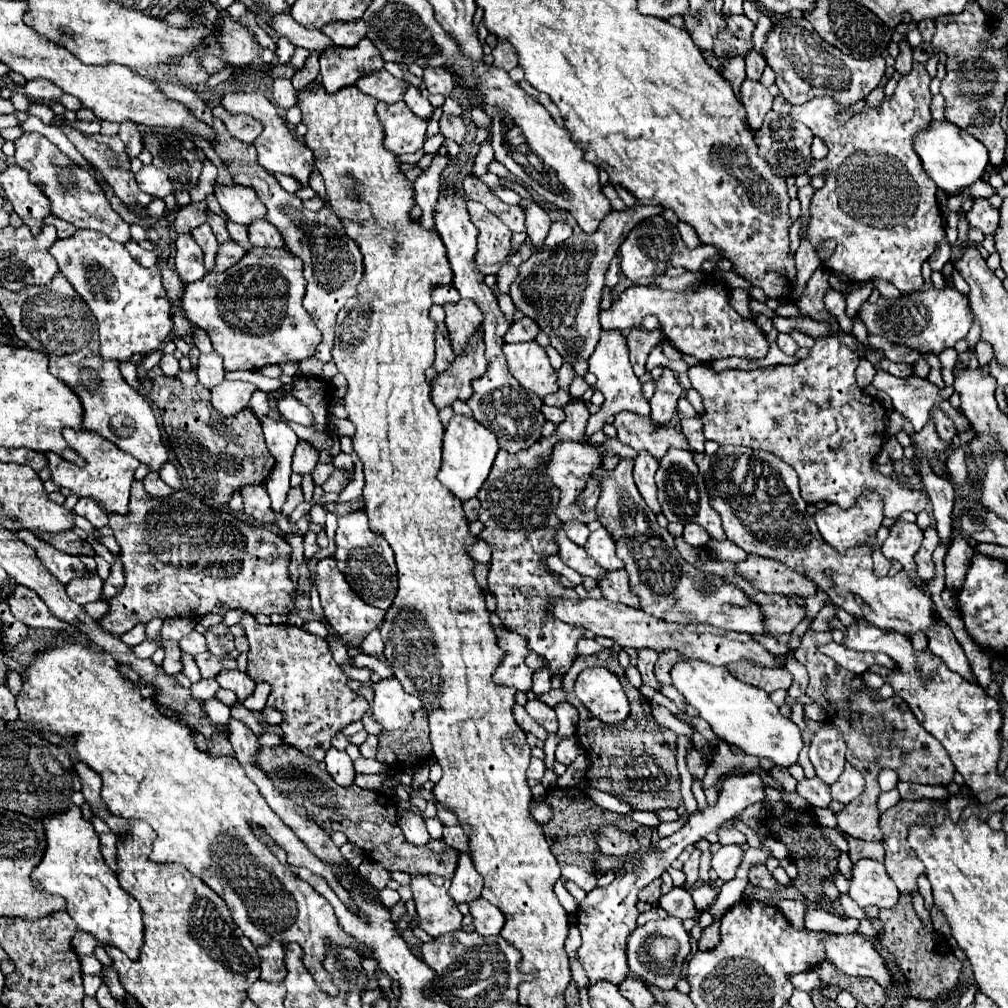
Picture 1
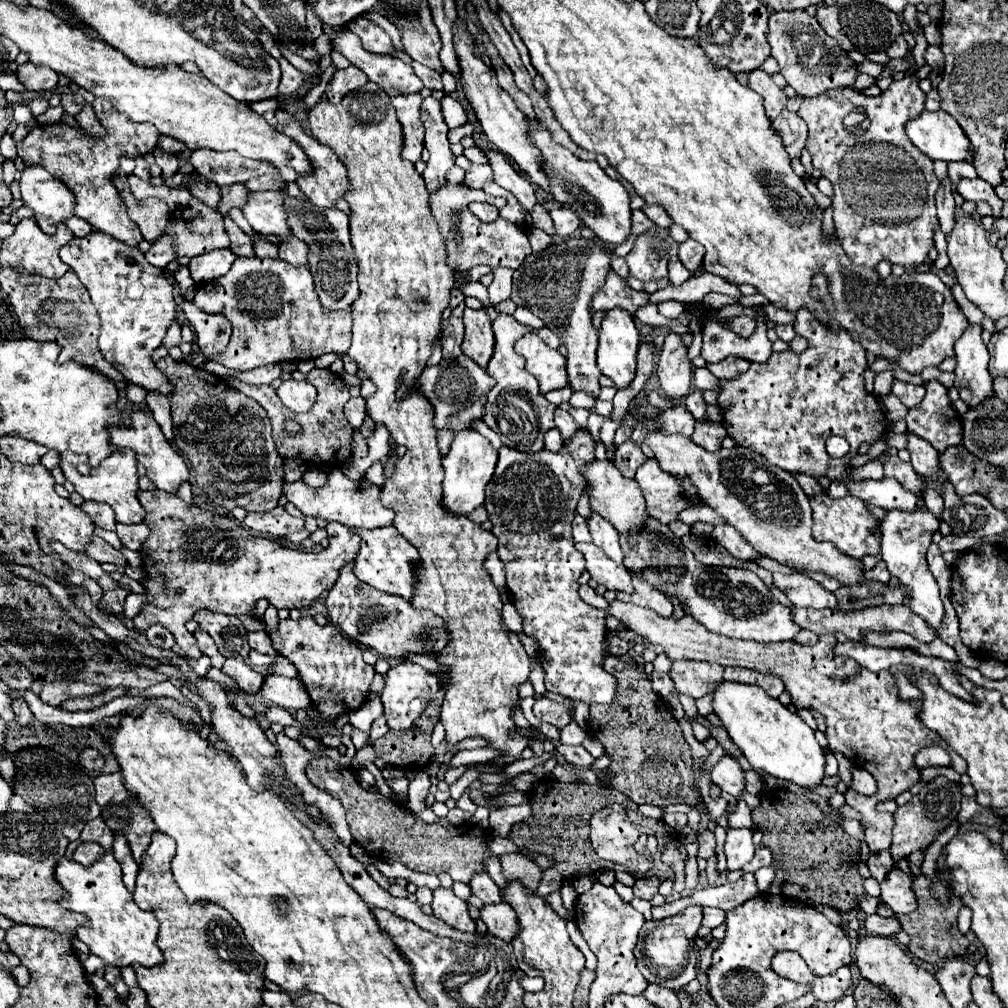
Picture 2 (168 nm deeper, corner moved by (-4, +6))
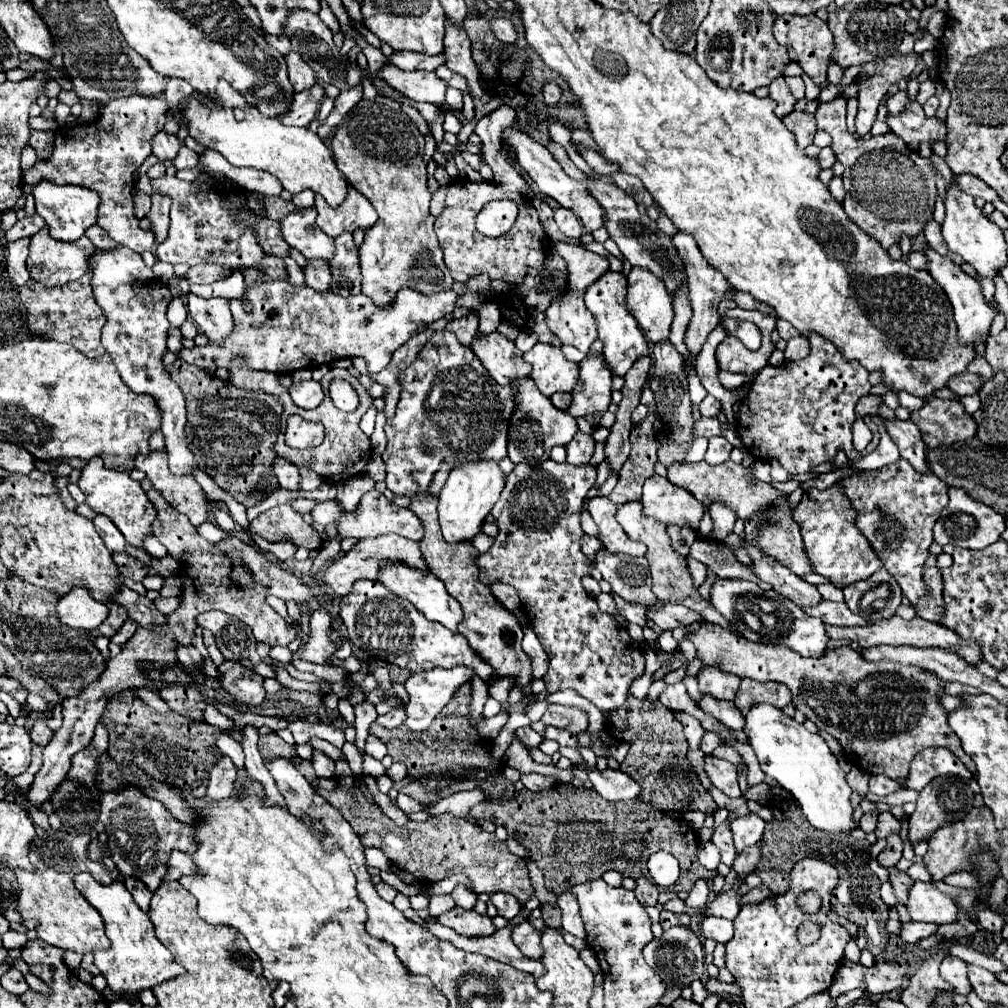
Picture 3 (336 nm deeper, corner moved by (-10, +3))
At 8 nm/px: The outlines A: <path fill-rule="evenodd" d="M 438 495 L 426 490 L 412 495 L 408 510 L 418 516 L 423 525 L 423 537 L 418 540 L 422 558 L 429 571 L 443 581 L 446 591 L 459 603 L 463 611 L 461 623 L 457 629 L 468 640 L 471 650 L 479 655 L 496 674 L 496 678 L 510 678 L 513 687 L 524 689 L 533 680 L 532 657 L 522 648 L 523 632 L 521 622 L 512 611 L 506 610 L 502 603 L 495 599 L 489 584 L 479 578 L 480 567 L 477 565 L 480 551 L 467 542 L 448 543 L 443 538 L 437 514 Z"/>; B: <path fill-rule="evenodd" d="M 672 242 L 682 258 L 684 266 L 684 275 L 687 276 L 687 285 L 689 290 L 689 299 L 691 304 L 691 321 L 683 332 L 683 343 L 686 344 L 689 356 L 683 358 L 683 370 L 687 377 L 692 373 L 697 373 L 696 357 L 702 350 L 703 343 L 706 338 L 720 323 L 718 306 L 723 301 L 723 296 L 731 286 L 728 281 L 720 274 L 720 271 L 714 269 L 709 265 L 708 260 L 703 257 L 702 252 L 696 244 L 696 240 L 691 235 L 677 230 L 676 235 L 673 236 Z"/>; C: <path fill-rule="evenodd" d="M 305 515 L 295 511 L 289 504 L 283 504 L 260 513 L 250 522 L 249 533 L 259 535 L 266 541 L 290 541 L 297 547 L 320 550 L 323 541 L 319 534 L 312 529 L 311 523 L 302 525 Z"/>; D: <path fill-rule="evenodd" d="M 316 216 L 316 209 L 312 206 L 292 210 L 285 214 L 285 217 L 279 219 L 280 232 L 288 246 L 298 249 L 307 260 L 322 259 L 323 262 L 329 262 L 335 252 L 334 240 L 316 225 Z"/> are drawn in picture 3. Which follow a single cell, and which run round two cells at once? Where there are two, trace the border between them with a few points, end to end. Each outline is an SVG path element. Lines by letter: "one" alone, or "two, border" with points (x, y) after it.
A: one
B: one
C: one
D: one

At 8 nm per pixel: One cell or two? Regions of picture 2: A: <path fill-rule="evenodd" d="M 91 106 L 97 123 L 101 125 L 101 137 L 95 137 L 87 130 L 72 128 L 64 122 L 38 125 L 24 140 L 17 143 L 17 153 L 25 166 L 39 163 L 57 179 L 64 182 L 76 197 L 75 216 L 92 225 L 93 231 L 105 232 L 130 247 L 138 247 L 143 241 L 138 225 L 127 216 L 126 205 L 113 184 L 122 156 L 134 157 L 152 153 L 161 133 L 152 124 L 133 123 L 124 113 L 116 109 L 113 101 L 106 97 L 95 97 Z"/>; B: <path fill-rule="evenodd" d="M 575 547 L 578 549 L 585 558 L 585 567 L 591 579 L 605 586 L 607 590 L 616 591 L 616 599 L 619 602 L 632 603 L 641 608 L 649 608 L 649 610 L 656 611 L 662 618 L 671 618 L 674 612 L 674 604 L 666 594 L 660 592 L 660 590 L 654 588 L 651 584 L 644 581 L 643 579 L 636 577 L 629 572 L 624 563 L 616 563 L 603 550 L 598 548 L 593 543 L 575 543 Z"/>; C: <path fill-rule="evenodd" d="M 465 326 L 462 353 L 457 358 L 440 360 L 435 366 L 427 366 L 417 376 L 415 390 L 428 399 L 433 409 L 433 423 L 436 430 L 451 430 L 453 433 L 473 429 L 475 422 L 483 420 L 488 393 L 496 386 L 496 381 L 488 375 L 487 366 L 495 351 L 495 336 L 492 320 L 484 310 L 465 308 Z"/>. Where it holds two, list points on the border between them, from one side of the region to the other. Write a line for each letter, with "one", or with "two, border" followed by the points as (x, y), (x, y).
A: one
B: two, border (632, 574), (632, 584), (634, 586), (632, 593), (628, 594), (624, 591), (617, 593)
C: two, border (463, 354), (475, 361), (486, 369)

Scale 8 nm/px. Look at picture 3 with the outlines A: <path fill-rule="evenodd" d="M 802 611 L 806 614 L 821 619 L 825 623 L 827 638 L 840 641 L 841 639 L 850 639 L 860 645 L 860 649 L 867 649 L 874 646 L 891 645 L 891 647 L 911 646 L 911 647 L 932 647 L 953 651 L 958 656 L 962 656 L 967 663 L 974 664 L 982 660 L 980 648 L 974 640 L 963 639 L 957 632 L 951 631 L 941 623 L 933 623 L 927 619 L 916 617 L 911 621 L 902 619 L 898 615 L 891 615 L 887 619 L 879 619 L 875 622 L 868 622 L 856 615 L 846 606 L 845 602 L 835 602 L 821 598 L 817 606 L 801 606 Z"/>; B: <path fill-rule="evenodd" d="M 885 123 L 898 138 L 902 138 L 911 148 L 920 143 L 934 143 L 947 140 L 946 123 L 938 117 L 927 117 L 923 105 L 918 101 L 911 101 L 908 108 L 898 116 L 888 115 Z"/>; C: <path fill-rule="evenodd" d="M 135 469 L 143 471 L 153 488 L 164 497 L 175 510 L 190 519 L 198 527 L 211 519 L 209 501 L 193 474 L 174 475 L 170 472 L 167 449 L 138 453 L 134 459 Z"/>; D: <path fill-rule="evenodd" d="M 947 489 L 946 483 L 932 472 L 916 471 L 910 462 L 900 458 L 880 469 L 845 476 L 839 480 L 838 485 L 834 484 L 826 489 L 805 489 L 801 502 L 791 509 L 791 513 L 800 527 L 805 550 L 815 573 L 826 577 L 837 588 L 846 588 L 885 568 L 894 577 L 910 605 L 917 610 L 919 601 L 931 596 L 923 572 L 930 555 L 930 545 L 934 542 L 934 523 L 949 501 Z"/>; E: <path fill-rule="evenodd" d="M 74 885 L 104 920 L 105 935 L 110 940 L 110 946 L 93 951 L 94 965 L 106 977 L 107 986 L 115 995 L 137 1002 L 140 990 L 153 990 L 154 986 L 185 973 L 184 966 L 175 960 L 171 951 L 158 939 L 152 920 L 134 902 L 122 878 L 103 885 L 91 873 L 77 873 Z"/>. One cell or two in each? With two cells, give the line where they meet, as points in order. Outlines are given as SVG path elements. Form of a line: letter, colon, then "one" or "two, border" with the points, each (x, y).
A: two, border (869, 623), (854, 626), (825, 626)
B: one
C: one
D: two, border (838, 484), (854, 509), (854, 525), (868, 541), (883, 567)
E: one

